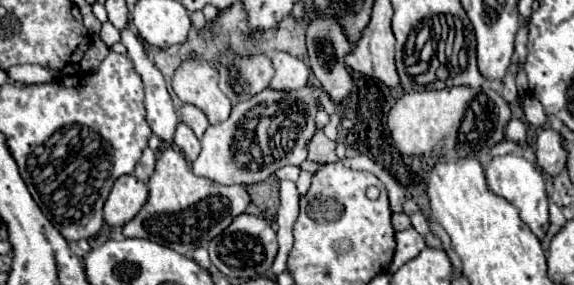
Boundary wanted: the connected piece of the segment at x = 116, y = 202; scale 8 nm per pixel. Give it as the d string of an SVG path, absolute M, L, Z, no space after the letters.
M125 174L115 180L113 190L105 202L105 222L113 228L129 222L147 200L147 184L133 174Z

